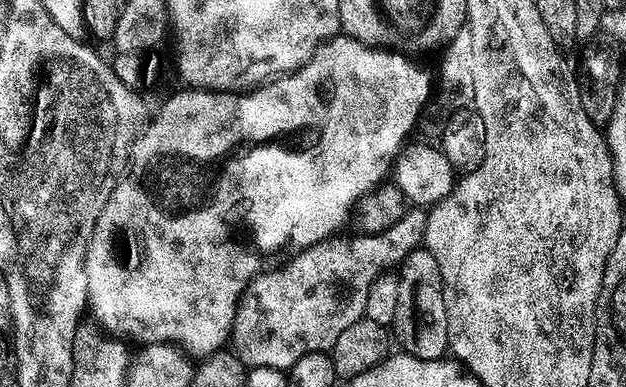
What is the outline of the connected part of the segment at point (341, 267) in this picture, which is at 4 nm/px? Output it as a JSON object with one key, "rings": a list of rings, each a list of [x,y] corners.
{"rings":[[[420,210],[405,211],[404,217],[390,230],[381,236],[352,234],[349,240],[329,238],[309,248],[303,248],[285,262],[281,268],[269,267],[260,275],[243,285],[231,314],[230,348],[236,351],[235,359],[245,369],[279,368],[287,370],[306,354],[315,352],[331,353],[334,342],[338,342],[338,334],[346,330],[346,326],[354,326],[364,316],[366,294],[373,281],[391,266],[409,256],[414,249],[421,247],[424,239],[425,213]]]}

